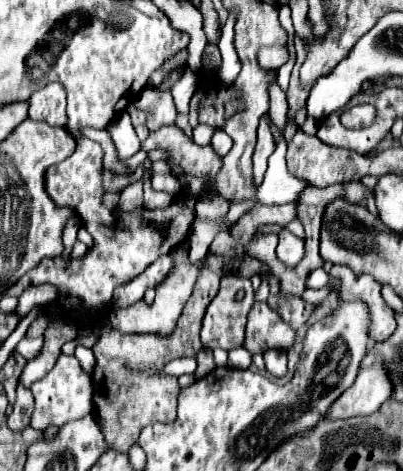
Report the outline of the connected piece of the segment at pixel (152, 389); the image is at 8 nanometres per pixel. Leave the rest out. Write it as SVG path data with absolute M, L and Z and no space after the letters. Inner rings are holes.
M201 271L201 279L197 279L193 293L189 301L183 307L183 313L177 321L175 331L169 337L159 335L125 335L119 331L105 331L99 341L93 347L97 365L91 375L93 387L95 387L95 409L103 423L103 435L109 445L109 449L127 453L131 445L137 443L139 433L149 423L171 423L175 419L177 411L177 395L179 395L179 383L177 377L163 377L159 371L165 363L177 359L177 357L191 357L197 355L201 349L199 331L201 331L201 319L205 315L207 305L219 291L219 275L213 271ZM155 365L155 373L147 375L145 371Z

